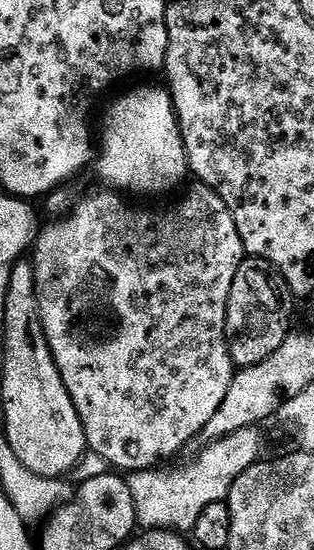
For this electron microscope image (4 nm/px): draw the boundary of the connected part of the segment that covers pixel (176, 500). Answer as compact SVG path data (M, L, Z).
M248 427L239 429L230 436L222 437L214 442L208 442L205 450L197 456L193 462L180 466L167 474L164 468L153 468L151 470L138 470L131 475L130 485L136 495L136 521L145 531L150 530L174 530L177 532L188 532L194 524L198 524L198 516L209 504L218 504L227 499L234 480L247 468L252 467L261 459L262 436L259 427Z

